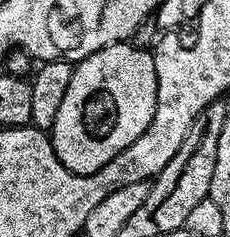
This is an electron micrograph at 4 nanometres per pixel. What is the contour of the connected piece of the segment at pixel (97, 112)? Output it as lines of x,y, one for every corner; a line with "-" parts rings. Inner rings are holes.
133,42
112,44
73,64
67,95
55,114
51,129
53,149
75,174
91,174
115,154
127,150
151,122
157,105
157,75
152,51
136,48

